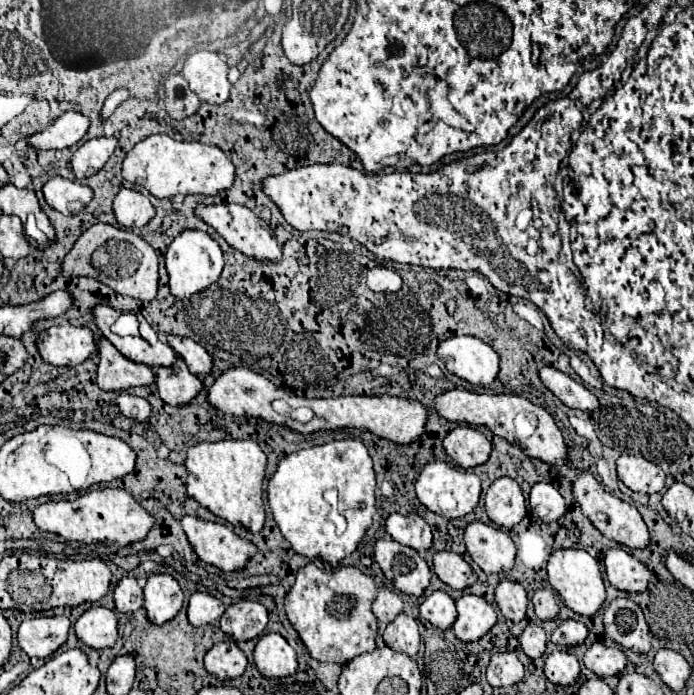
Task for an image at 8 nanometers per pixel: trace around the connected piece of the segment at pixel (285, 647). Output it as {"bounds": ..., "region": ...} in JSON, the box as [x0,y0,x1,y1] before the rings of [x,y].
{"bounds":[254,633,298,677],"region":[[[266,633],[260,637],[254,649],[254,663],[264,677],[286,677],[298,667],[296,651],[278,633]]]}

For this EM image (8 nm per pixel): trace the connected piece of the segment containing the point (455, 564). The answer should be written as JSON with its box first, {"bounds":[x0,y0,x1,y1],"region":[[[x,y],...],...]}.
{"bounds":[434,551,478,591],"region":[[[440,551],[434,555],[434,571],[450,589],[458,591],[464,591],[478,581],[474,569],[458,553],[452,551]]]}

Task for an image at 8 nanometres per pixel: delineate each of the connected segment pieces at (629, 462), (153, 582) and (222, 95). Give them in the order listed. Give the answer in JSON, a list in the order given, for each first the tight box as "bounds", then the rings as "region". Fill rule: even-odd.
[{"bounds":[616,455,666,493],"region":[[[622,455],[618,461],[616,461],[616,467],[618,467],[618,477],[620,481],[630,487],[632,491],[638,491],[638,493],[658,493],[658,491],[664,491],[664,479],[666,479],[666,473],[646,461],[644,457],[634,457],[634,455]]]},{"bounds":[144,573,184,625],"region":[[[166,573],[150,575],[144,585],[144,609],[152,623],[164,625],[174,619],[182,607],[184,595],[178,581]]]},{"bounds":[182,49,232,105],"region":[[[206,49],[194,51],[184,61],[182,75],[202,103],[222,105],[230,97],[232,85],[226,77],[228,65],[218,53]]]}]

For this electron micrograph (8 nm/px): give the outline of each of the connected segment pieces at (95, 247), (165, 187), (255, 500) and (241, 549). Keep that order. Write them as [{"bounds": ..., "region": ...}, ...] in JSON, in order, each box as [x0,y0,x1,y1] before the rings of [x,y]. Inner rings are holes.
[{"bounds":[60,223,158,301],"region":[[[104,223],[92,225],[78,237],[72,251],[62,259],[60,273],[64,277],[98,279],[116,293],[140,301],[152,301],[158,291],[158,257],[154,249],[130,229],[118,229]]]},{"bounds":[122,135,234,197],"region":[[[150,135],[136,143],[122,165],[122,177],[150,191],[154,197],[174,197],[174,195],[216,195],[228,189],[234,181],[234,165],[226,153],[218,147],[204,143],[176,141],[168,135]]]},{"bounds":[188,441,266,533],"region":[[[218,441],[198,443],[188,449],[188,495],[202,507],[210,509],[216,517],[250,529],[252,533],[264,527],[262,483],[266,475],[266,455],[256,441]]]},{"bounds":[182,517,258,573],"region":[[[184,517],[182,529],[196,551],[196,555],[224,573],[242,571],[252,555],[258,551],[254,543],[240,539],[222,523],[204,521],[198,517]]]}]

